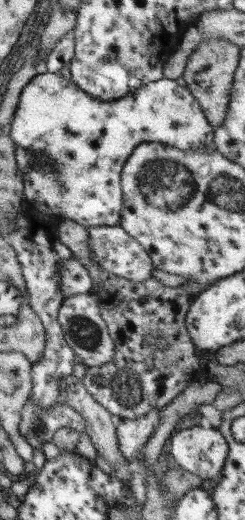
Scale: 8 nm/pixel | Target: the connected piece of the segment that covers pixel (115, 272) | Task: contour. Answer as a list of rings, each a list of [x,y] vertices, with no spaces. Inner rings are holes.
[[[122,226],[88,227],[88,231],[90,234],[92,258],[98,262],[98,266],[102,266],[104,270],[110,272],[110,275],[134,282],[152,278],[152,271],[154,271],[155,267],[152,264],[150,254]]]

